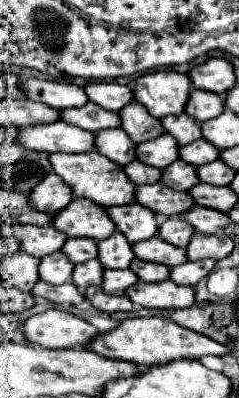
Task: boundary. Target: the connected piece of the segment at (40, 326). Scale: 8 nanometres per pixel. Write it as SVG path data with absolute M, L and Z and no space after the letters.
M49 309L21 323L21 333L27 341L47 349L77 349L87 345L97 335L97 329L73 313Z

